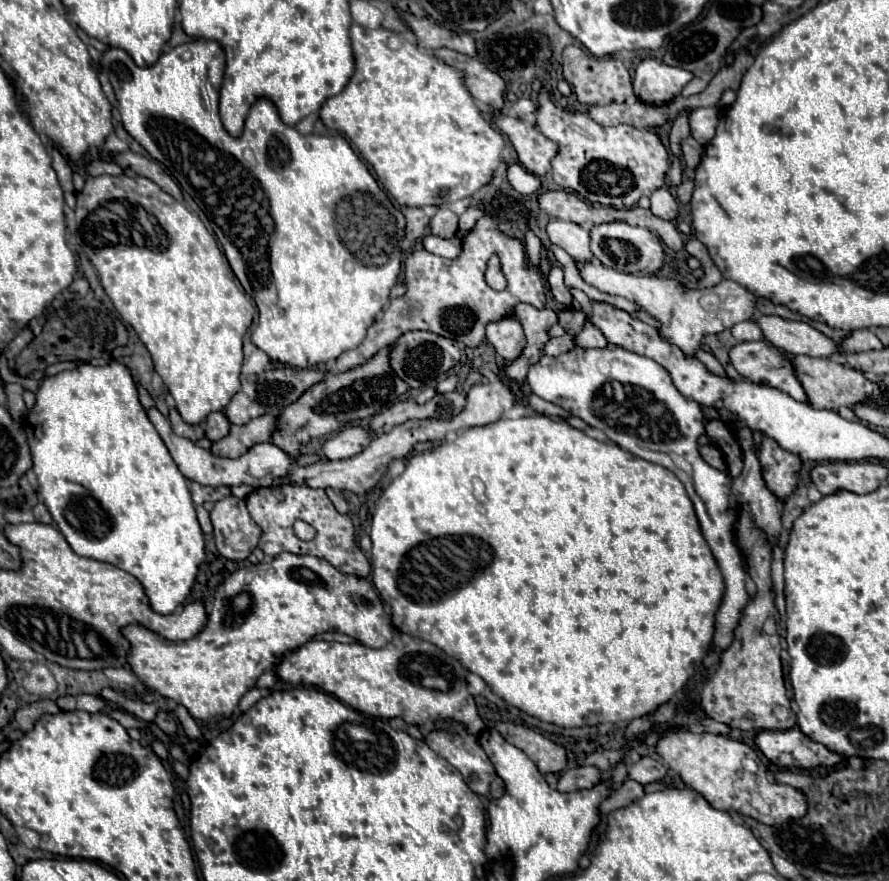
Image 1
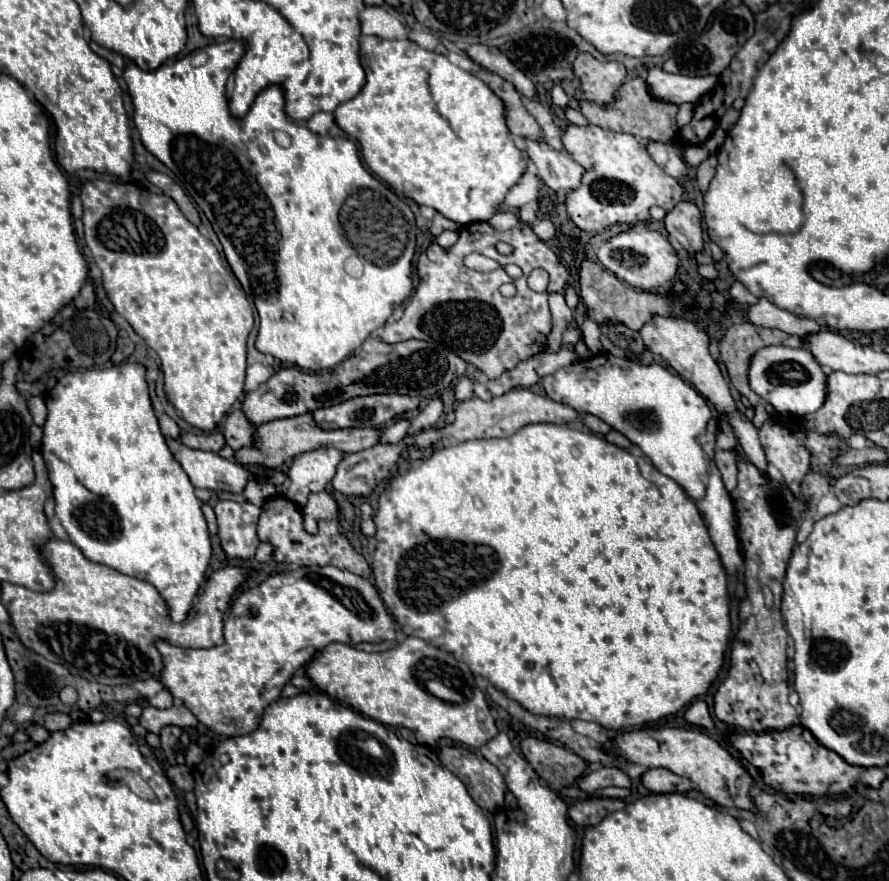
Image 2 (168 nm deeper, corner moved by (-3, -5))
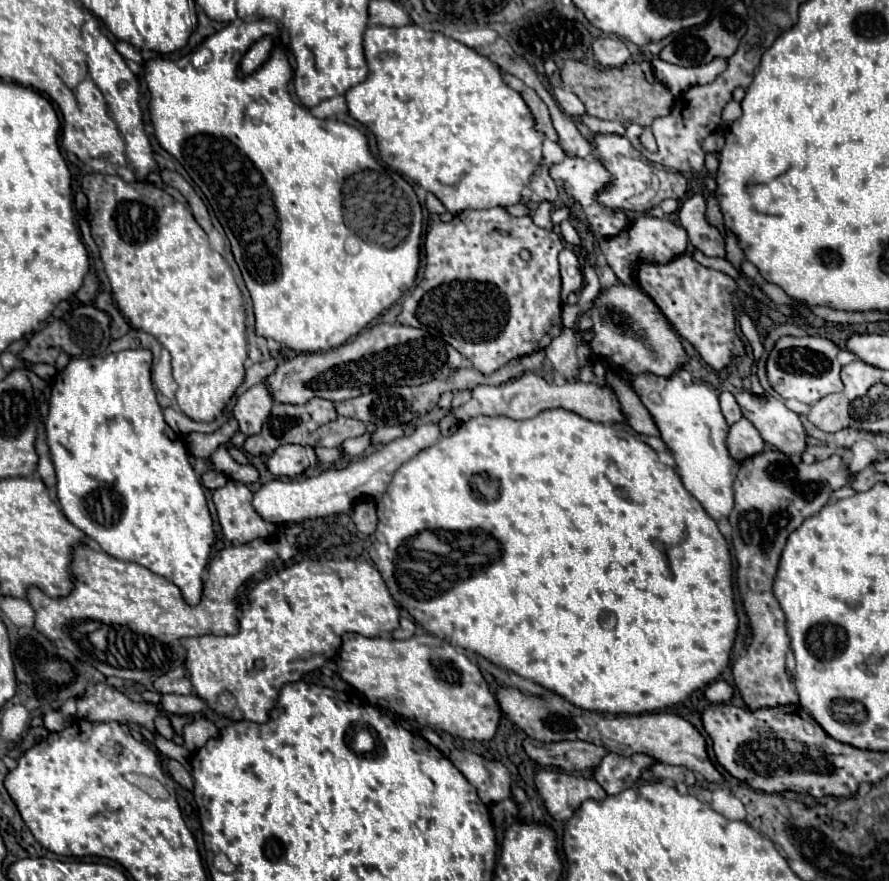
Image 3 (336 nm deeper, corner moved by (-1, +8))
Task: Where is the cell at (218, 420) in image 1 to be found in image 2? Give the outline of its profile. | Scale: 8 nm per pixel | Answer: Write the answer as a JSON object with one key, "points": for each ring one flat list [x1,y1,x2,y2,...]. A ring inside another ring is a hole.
{"points":[[235,409,231,415,227,415,225,419,225,427,223,427,223,435,225,435,225,443,233,449,241,449,253,443,253,431,255,425,251,425,241,409]]}

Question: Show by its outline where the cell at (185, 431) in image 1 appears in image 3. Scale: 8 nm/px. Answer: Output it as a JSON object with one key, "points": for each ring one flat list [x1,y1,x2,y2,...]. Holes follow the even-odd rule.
{"points":[[231,418,231,420,229,420,225,426,221,426,217,432,213,432,213,434,197,434,197,432,193,432,193,434,189,434,189,436,185,438,185,442,187,442,189,452,191,452,195,458,209,458,221,444,227,444,237,430,239,430,237,420]]}

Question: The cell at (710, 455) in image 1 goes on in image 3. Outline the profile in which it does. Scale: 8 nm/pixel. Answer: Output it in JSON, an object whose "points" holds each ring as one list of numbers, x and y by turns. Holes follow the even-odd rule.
{"points":[[741,418,739,422,735,422,731,426,731,430,727,434,727,446,729,446,731,456,737,462,743,462,745,458,757,456,765,450,765,442,763,442,761,434,747,418]]}

